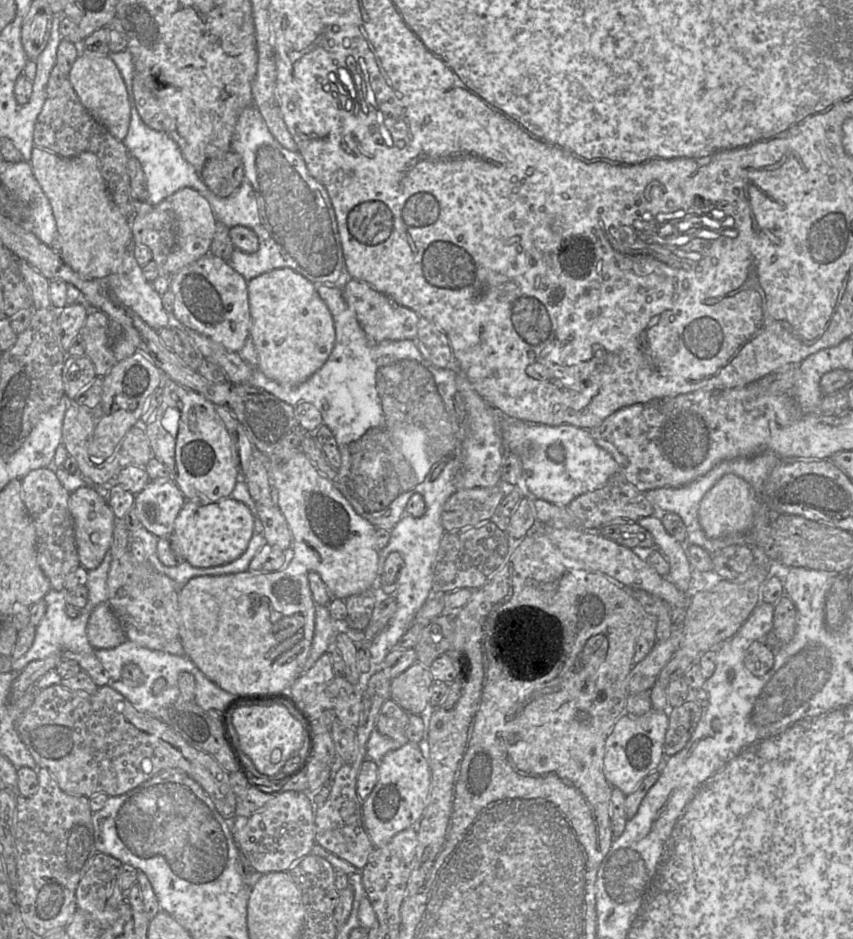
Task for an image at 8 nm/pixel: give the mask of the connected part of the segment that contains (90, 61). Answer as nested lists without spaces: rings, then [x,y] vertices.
[[[81,50],[68,76],[83,106],[117,140],[123,141],[130,124],[131,107],[123,77],[108,54]]]

